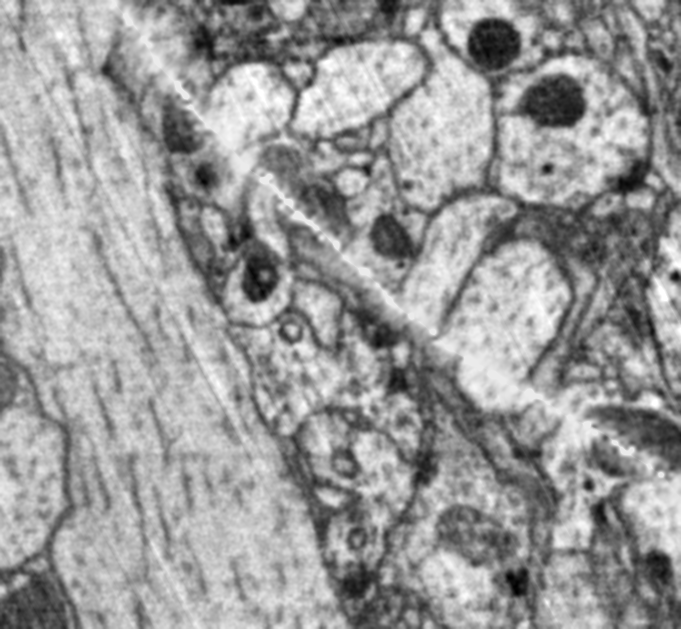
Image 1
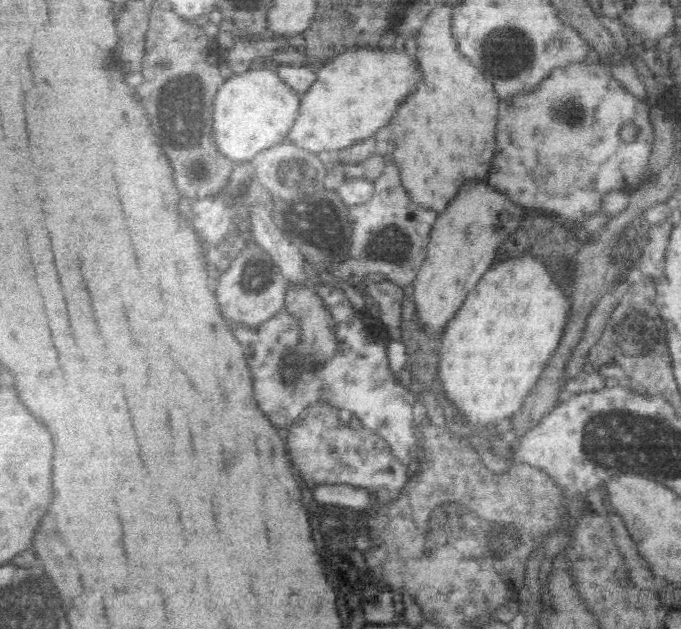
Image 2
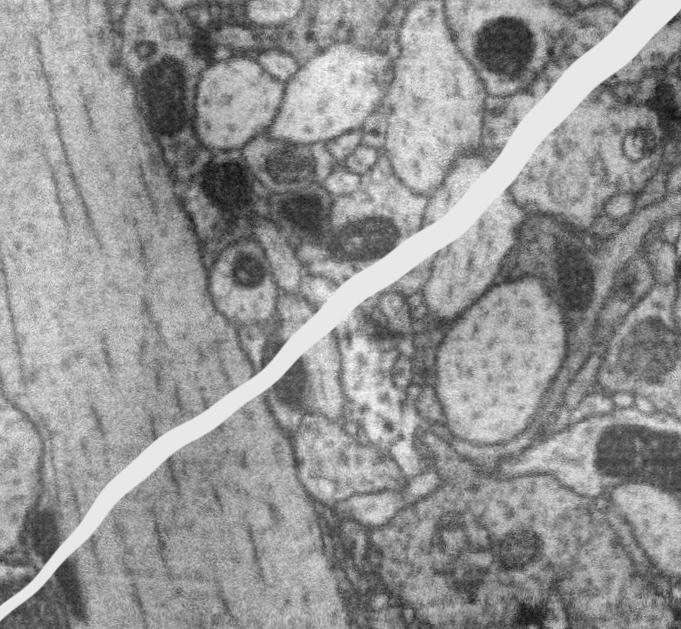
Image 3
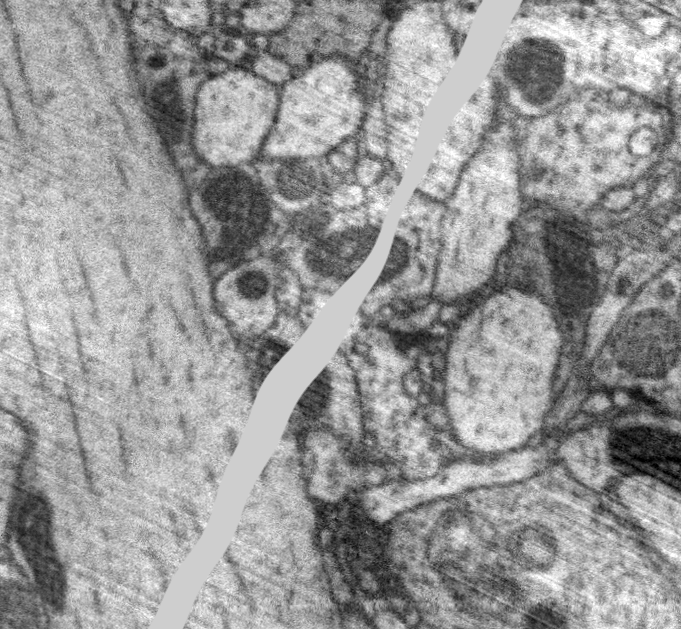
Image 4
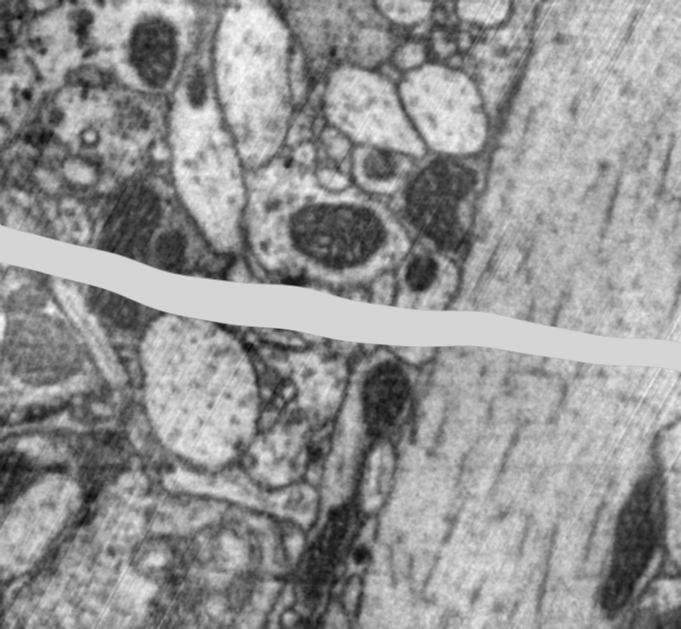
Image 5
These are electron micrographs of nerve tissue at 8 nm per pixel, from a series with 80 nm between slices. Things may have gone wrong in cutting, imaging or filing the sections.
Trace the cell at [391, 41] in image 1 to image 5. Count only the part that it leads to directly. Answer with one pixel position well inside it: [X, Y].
[362, 105]

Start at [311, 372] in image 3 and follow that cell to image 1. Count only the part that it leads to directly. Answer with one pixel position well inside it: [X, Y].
[321, 307]

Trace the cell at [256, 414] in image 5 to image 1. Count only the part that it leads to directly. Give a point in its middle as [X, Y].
[511, 311]

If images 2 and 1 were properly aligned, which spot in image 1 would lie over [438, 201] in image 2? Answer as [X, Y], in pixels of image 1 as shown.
[431, 195]

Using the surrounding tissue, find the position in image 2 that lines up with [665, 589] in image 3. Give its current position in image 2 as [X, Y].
[659, 583]

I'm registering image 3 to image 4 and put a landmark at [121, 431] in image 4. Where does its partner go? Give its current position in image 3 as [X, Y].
[126, 430]

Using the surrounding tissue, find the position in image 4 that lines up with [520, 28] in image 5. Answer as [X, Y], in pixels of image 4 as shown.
[151, 36]

